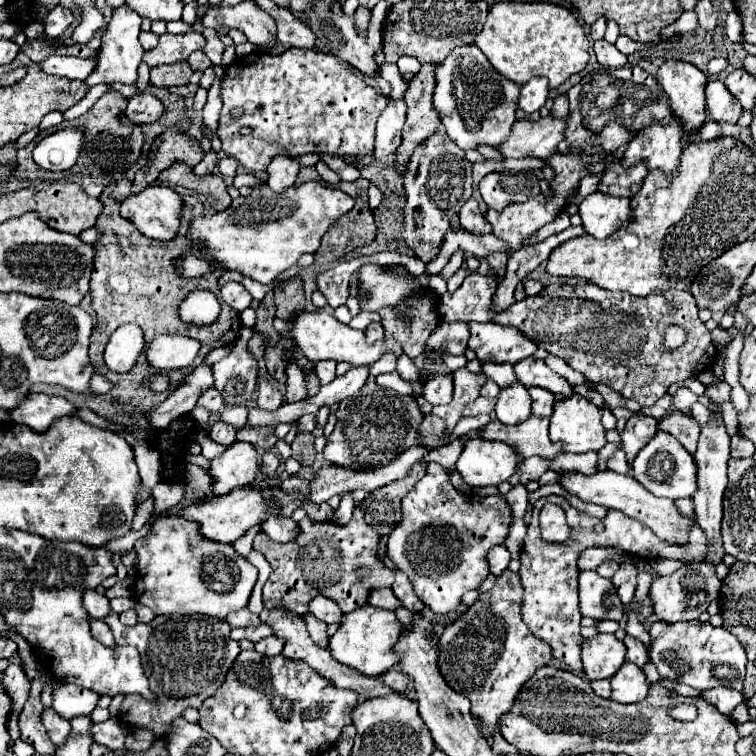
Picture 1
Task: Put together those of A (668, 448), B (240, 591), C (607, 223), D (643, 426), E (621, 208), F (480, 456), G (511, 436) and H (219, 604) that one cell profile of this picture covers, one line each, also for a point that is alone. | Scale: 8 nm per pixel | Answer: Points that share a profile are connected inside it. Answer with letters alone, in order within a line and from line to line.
A
B H
C E
D
F
G

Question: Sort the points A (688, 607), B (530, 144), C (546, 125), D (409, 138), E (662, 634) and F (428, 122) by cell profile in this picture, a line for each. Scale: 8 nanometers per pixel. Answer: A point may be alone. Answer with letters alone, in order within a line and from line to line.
A
B C
D F
E

